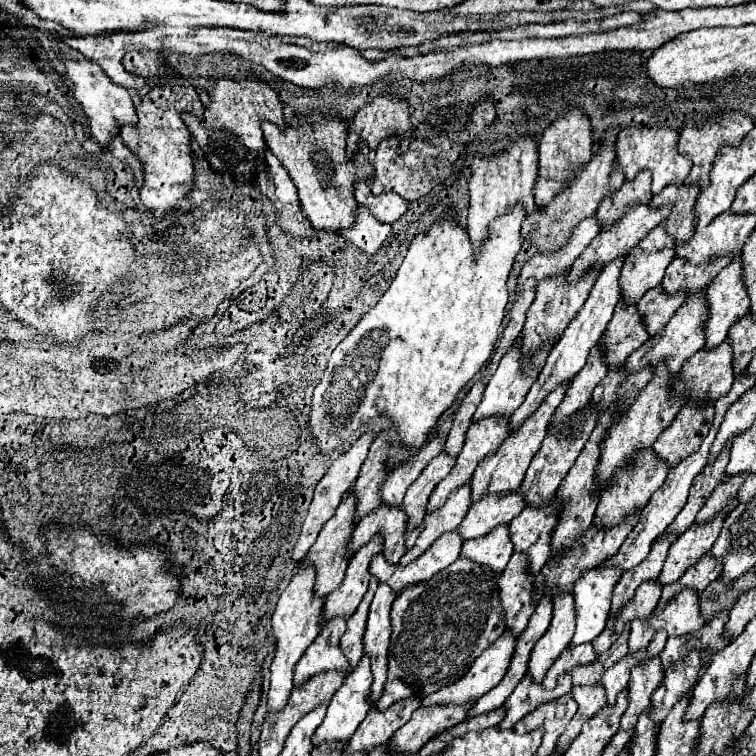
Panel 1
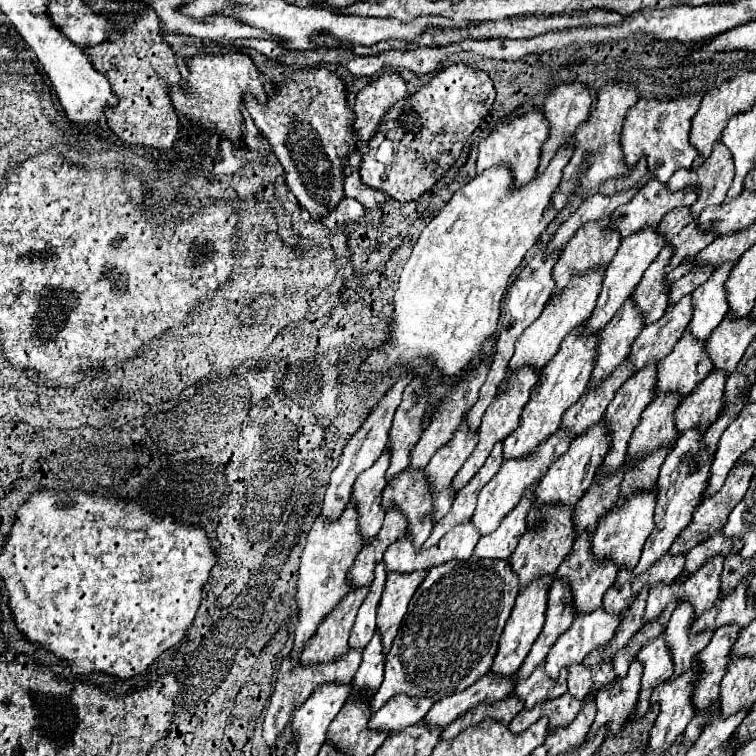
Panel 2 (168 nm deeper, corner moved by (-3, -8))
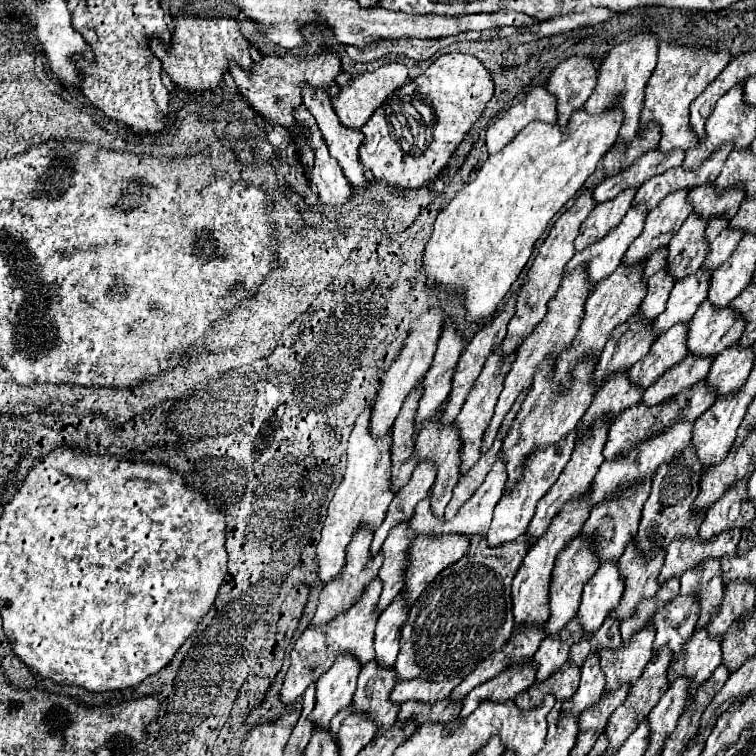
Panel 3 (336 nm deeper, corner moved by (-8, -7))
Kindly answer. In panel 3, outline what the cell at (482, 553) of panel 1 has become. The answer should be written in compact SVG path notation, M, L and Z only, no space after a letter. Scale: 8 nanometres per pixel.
M572 431L572 435L566 435L566 439L562 439L562 443L558 443L558 447L546 447L546 451L536 451L534 455L530 455L530 463L526 463L526 475L522 475L522 483L518 483L518 487L514 487L514 491L510 491L510 495L504 495L498 501L498 507L494 507L494 519L492 519L490 531L486 535L488 545L502 545L502 543L514 541L516 537L526 533L526 527L528 527L530 519L534 517L536 503L554 485L554 481L558 479L558 475L570 461L572 449L574 449L574 431Z

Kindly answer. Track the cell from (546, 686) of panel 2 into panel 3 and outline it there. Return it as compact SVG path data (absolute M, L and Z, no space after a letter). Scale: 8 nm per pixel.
M574 615L574 619L562 629L562 635L546 637L540 643L534 655L534 661L538 663L538 671L536 671L538 681L548 679L560 665L568 661L570 647L580 639L580 635L582 635L582 627L578 627L578 615Z

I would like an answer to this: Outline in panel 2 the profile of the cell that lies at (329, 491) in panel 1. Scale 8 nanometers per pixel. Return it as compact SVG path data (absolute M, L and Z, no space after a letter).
M411 376L407 378L399 378L397 384L387 392L387 396L379 402L379 406L367 416L367 420L363 422L363 426L353 434L353 438L347 442L343 454L341 454L341 460L337 464L337 468L331 472L331 480L329 480L329 486L327 486L327 492L325 492L325 500L323 500L323 508L321 508L321 514L319 518L327 518L327 520L339 520L341 512L345 510L345 506L349 504L349 496L351 496L351 486L353 486L353 480L365 470L365 468L371 468L373 462L383 454L385 446L387 446L387 432L391 428L391 422L393 422L393 414L397 410L397 406L401 404L401 394L403 394L403 388L409 384Z

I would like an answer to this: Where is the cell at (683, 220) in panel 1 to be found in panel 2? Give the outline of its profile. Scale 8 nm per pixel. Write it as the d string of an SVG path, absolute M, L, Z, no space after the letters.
M719 142L713 154L699 170L677 170L667 182L669 192L681 188L697 188L697 202L691 206L691 214L699 216L709 206L719 206L725 200L729 184L733 180L733 158L731 152Z

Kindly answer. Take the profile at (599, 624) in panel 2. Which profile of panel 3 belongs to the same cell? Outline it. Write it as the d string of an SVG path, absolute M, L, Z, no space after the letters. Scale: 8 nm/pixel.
M600 563L598 571L586 581L586 587L582 591L582 603L578 609L586 635L592 635L596 629L600 629L606 615L610 615L610 611L618 605L622 591L624 583L618 571L618 563Z

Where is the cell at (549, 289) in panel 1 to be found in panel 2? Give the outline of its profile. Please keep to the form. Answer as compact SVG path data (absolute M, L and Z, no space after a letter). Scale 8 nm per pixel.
M609 220L579 228L569 242L569 248L563 250L553 268L553 294L561 294L565 288L569 288L573 276L607 266L613 260L619 244L619 234L609 230Z

